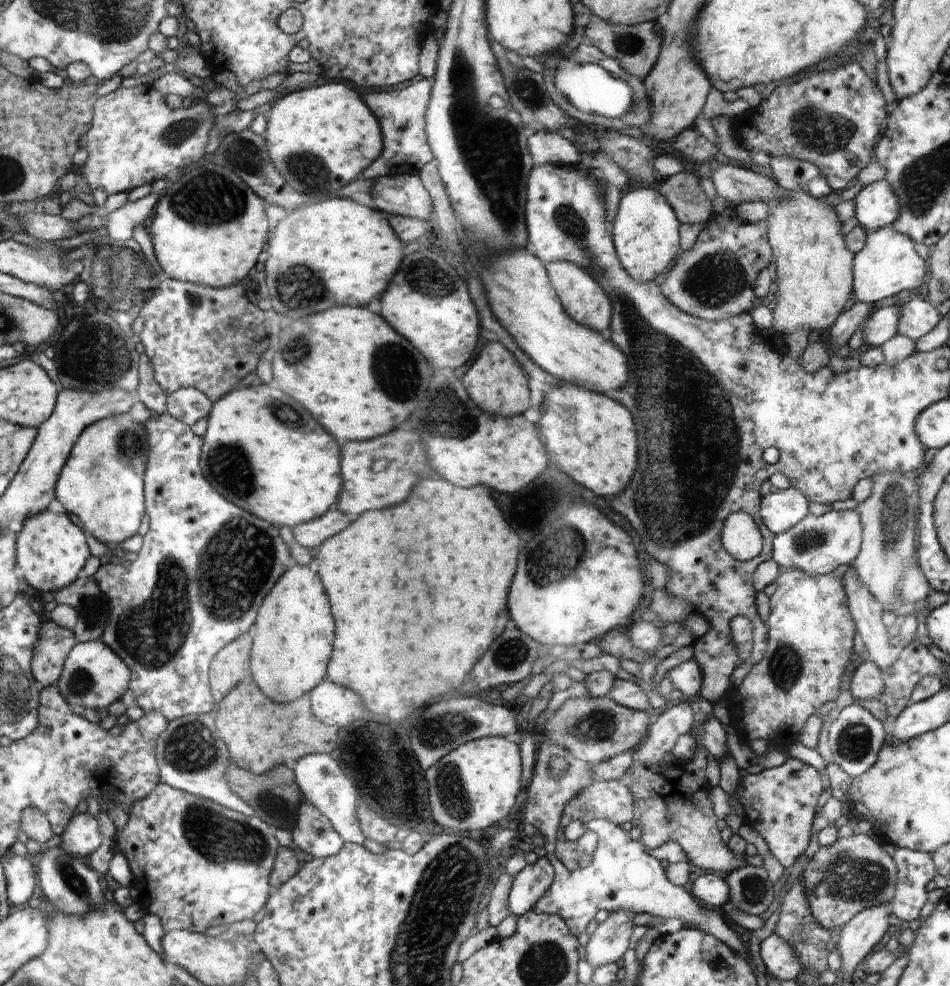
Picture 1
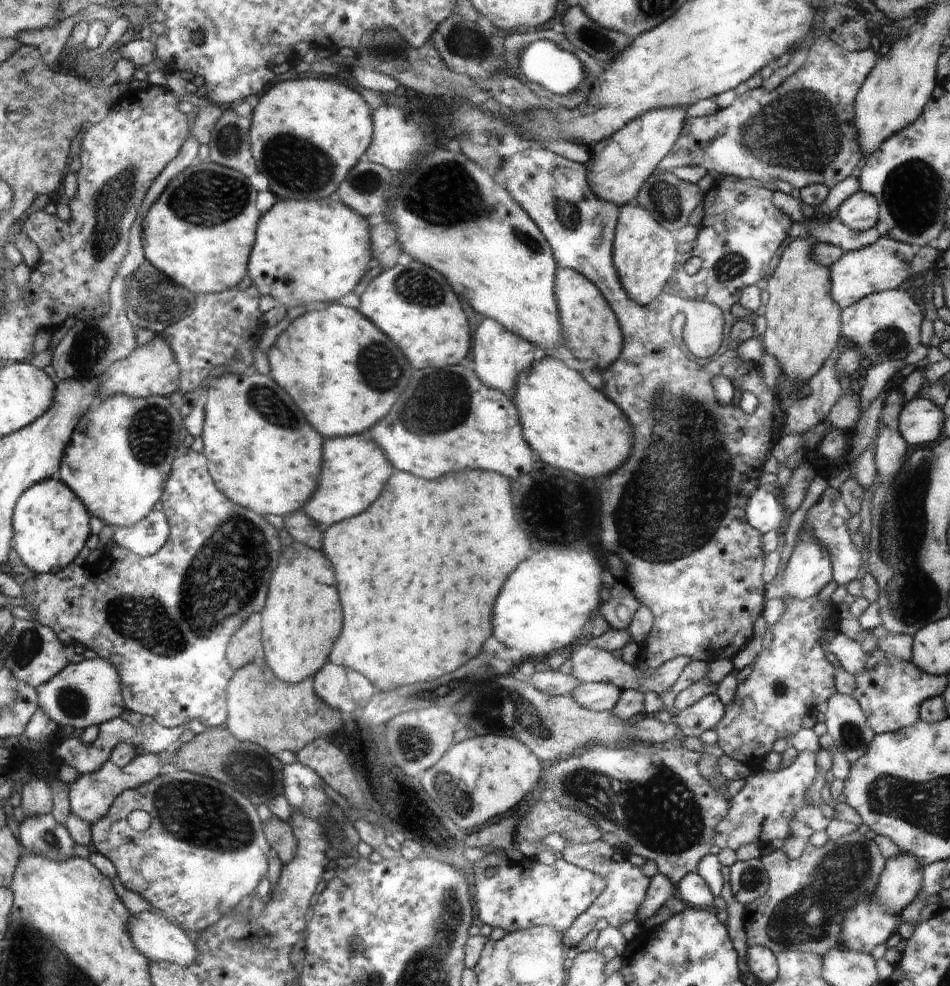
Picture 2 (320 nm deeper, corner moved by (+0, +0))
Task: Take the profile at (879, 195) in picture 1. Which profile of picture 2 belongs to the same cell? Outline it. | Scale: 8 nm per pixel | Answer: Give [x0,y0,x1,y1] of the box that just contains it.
[835,189,879,232]

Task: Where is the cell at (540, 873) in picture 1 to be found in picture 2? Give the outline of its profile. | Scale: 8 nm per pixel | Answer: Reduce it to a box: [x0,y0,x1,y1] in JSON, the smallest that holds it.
[473,854,607,936]

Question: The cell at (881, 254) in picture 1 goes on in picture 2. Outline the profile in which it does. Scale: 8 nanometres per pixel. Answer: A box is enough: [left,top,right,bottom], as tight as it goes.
[830,237,917,308]

